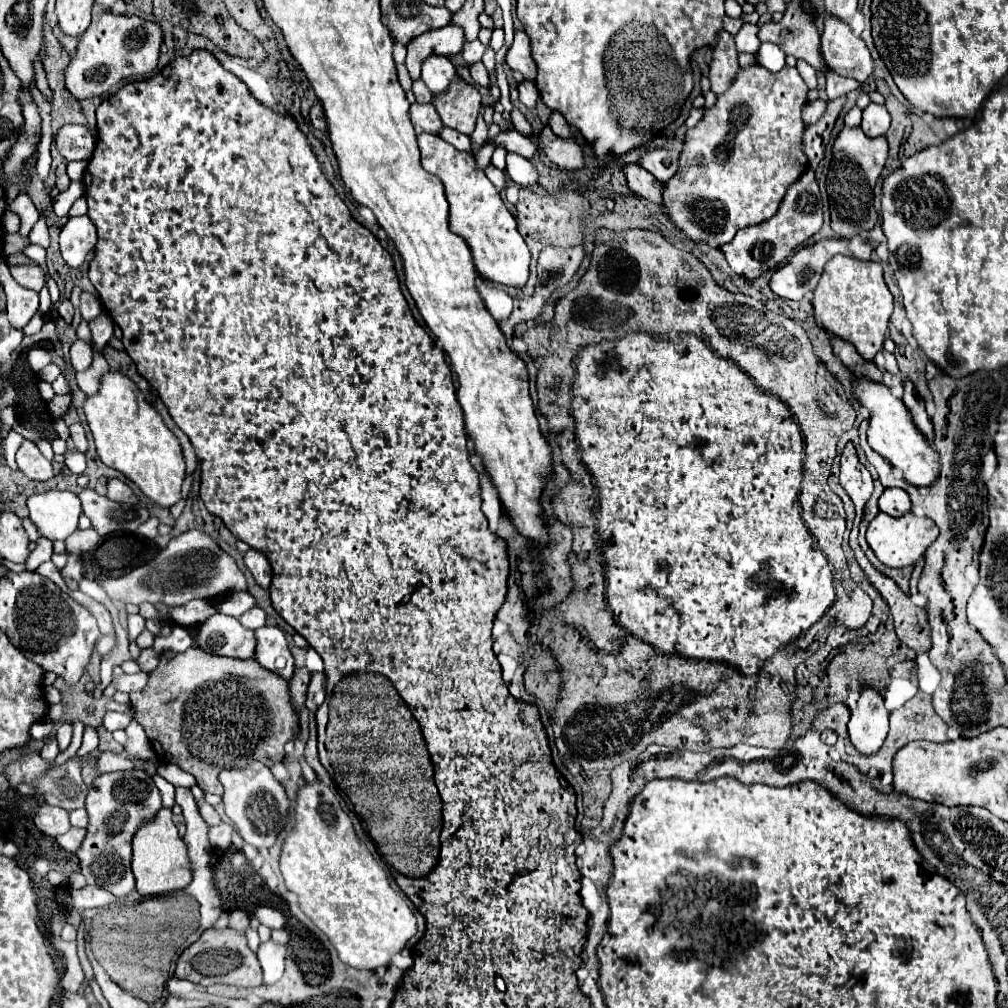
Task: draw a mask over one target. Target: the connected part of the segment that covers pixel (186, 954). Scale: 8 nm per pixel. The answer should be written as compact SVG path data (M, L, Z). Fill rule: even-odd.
M207 928L197 942L183 950L177 960L175 978L183 978L201 986L233 984L233 986L261 986L263 972L257 954L247 946L243 932L233 928Z

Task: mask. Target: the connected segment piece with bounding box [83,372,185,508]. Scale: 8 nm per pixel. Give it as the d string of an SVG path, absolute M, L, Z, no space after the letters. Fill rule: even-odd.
M121 372L105 374L101 380L101 390L95 396L89 396L85 400L83 408L85 408L87 424L93 432L95 444L97 444L99 458L105 466L115 468L121 474L125 474L131 482L135 482L139 486L139 490L147 498L151 498L161 508L171 508L173 504L177 504L181 500L181 484L185 478L185 462L183 462L181 444L179 444L177 436L163 424L161 416L153 410L153 406L145 402L143 394L139 392L139 388L135 386L133 380L129 380Z

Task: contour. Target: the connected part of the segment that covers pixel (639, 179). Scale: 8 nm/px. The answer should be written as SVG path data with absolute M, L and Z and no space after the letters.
M635 164L625 166L623 172L625 172L627 184L633 190L633 194L637 194L639 198L651 200L655 204L663 204L663 190L665 190L663 182L659 182L655 176L647 174L645 168L635 166Z

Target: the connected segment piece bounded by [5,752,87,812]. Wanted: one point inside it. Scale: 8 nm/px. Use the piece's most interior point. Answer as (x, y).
(62, 786)

